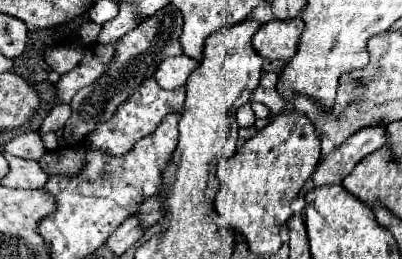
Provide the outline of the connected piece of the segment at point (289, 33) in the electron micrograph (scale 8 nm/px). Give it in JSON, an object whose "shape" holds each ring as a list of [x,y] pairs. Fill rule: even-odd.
{"shape":[[[300,18],[272,20],[254,34],[252,46],[262,58],[290,60],[296,54],[296,46],[302,30],[304,24]]]}

